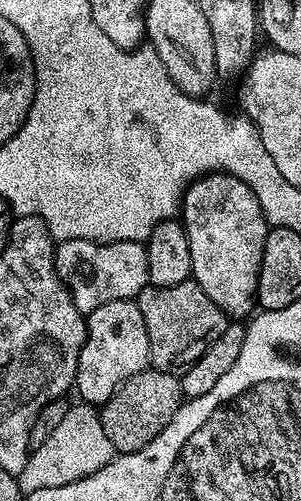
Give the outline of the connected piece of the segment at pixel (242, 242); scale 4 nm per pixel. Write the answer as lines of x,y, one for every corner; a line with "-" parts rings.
207,173
205,177
199,177
197,181
190,182
189,187
186,188
186,194
182,196
180,206
180,220
186,229
188,247
192,251
190,268
192,279
201,287
204,295
208,295
212,303
216,303
216,307
226,312
227,318
249,318
256,309
260,263
264,255
264,239
268,228
264,211
261,210
256,195
249,189
247,183
241,182
231,174

